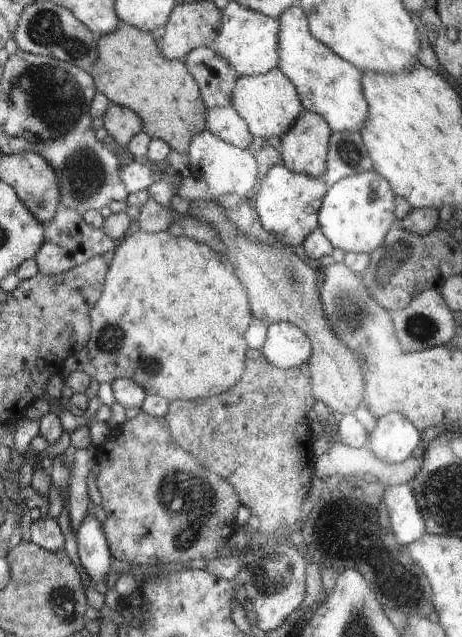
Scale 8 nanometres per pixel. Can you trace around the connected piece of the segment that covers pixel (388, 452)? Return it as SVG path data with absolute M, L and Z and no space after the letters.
M387 413L376 420L366 447L383 463L399 464L413 454L421 433L402 414Z

